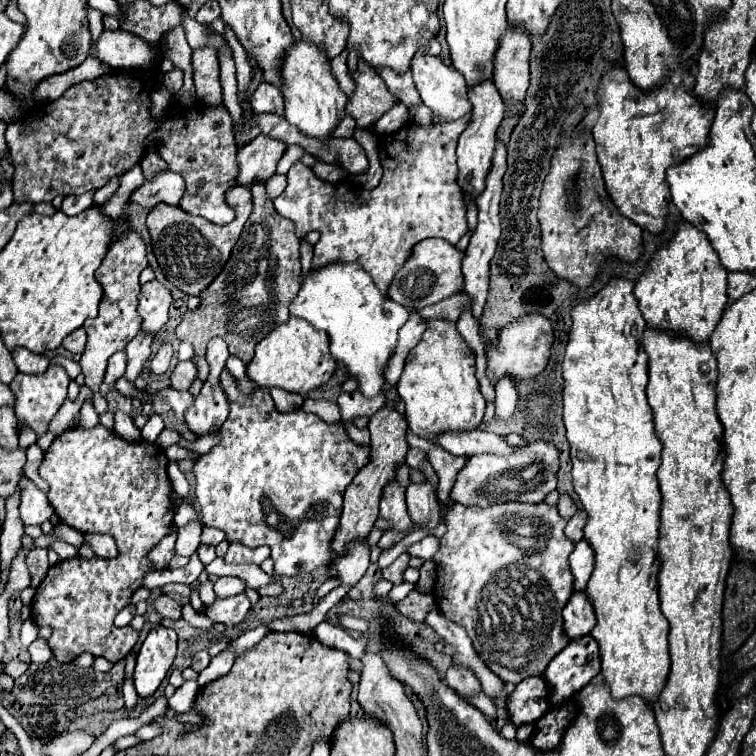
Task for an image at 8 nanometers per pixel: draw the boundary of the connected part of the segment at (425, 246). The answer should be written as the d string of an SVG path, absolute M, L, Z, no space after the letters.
M427 238L419 244L415 244L411 258L393 276L393 282L389 284L387 296L411 312L411 310L441 302L449 296L457 294L463 288L463 274L459 268L463 256L465 256L463 252L459 252L455 246L447 244L445 240Z

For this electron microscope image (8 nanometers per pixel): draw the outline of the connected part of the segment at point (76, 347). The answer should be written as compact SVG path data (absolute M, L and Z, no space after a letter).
M77 328L75 332L71 332L71 336L67 336L63 340L63 348L73 352L73 354L81 354L85 350L85 340L87 340L87 334L83 328Z

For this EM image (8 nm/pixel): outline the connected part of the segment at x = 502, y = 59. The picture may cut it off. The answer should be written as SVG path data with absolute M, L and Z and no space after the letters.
M509 26L503 36L503 44L499 46L499 56L495 56L495 86L505 102L505 116L497 130L497 138L503 144L509 142L509 136L511 136L515 124L521 120L521 116L525 112L525 92L529 88L529 52L531 52L529 36L523 34L521 28Z

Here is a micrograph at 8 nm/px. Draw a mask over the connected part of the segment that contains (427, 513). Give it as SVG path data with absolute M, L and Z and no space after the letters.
M423 480L419 484L411 482L407 486L407 508L411 520L421 524L423 528L435 528L441 522L435 486L429 480Z

